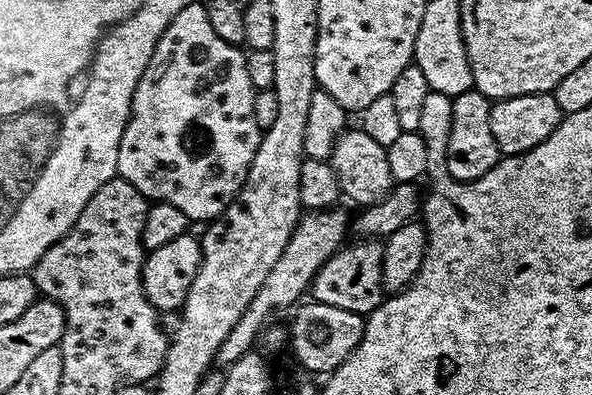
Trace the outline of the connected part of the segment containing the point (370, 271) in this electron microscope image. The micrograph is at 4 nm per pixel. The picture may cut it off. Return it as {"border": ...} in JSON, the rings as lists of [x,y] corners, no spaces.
{"border":[[[362,238],[361,243],[350,242],[336,251],[319,269],[313,279],[311,299],[314,303],[335,305],[362,317],[374,311],[386,294],[383,281],[383,246],[376,239]]]}

